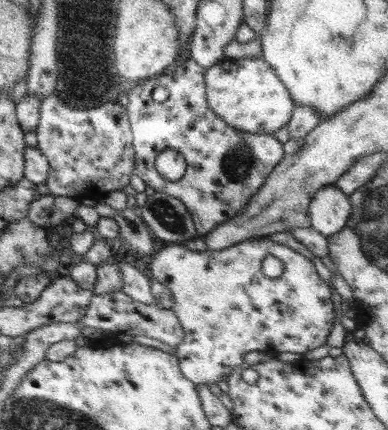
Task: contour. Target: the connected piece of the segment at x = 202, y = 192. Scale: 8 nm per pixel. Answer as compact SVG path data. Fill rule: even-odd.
M193 58L181 62L162 76L138 82L137 85L139 87L135 87L129 93L129 103L126 106L134 131L134 150L137 157L134 174L144 180L148 191L163 192L180 199L191 212L197 231L204 237L218 225L233 219L239 211L246 209L250 199L265 185L269 174L282 163L282 159L286 156L284 143L279 141L275 134L243 131L219 117L208 102L206 69ZM155 87L167 89L169 97L165 102L153 102ZM166 147L179 152L186 161L186 171L180 180L168 181L155 169L155 157L161 151L165 151Z

